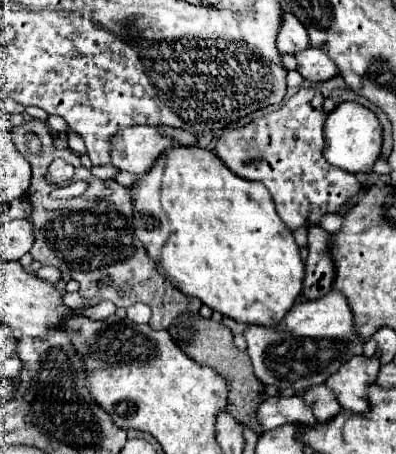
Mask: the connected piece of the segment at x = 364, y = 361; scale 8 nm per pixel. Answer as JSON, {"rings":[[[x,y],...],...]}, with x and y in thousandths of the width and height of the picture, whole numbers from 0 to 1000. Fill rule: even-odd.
{"rings":[[[894,782],[874,800],[864,800],[864,808],[848,822],[838,822],[818,848],[843,861],[854,888],[869,901],[884,901],[894,910],[919,910],[929,905],[924,852],[949,839],[955,808],[960,795],[949,786]]]}

